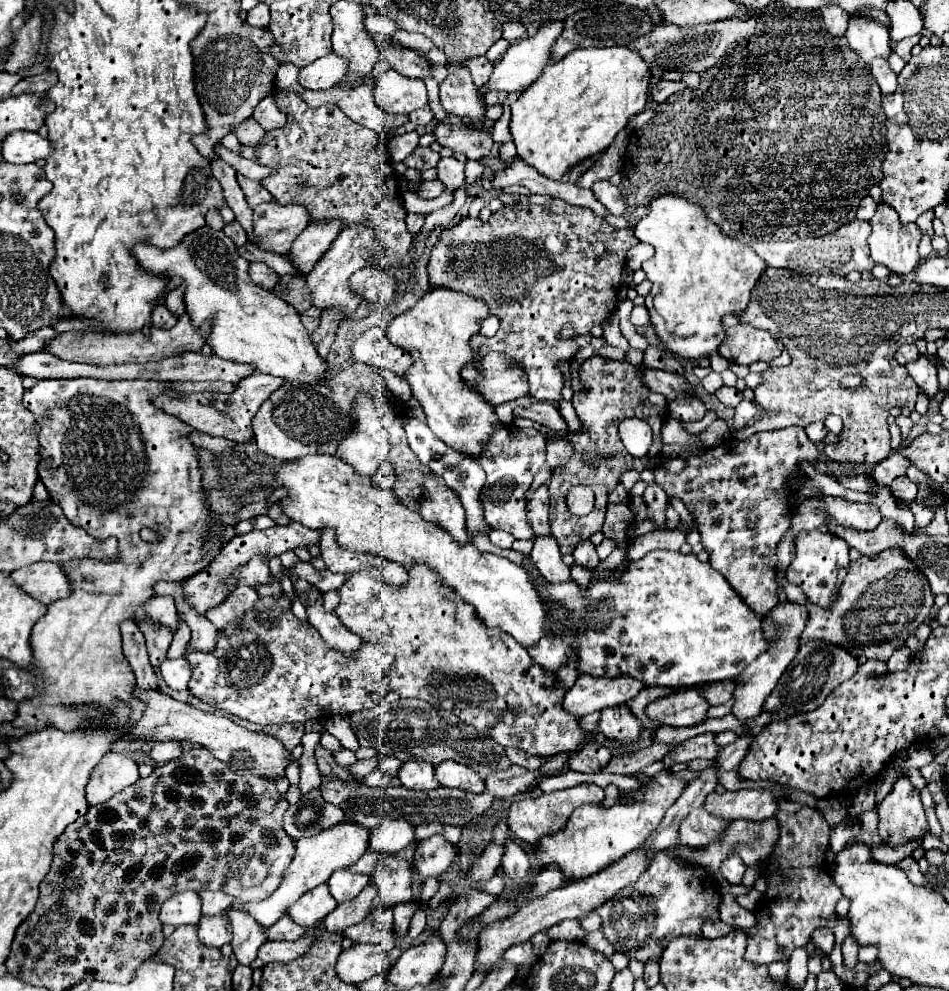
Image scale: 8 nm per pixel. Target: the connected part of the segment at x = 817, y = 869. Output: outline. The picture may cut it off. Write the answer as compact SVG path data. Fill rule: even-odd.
M778 799L776 803L778 811L774 819L778 821L780 837L770 857L762 863L768 889L762 897L764 905L754 911L756 925L746 929L748 947L744 957L756 967L786 961L796 947L806 947L812 931L824 927L820 925L820 919L836 913L836 903L842 897L842 891L830 881L830 875L824 867L830 835L830 825L826 819L802 803L788 799Z

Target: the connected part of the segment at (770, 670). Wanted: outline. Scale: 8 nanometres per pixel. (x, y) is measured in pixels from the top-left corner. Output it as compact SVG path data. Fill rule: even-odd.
M784 603L784 605L776 605L768 617L766 617L766 637L770 637L774 641L774 645L762 653L760 657L756 657L742 673L740 677L736 677L736 687L732 693L734 699L734 707L732 707L732 715L740 721L744 719L756 719L762 713L762 705L766 701L766 697L772 693L772 689L776 687L778 679L782 677L782 673L786 671L786 667L790 665L790 661L796 657L798 647L800 647L800 635L806 627L806 619L808 619L808 609L804 605L798 603Z

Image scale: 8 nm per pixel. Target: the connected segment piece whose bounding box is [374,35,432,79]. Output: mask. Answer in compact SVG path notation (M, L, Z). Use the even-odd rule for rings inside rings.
M374 35L374 43L378 45L378 51L388 59L390 67L406 77L414 79L426 79L430 75L430 63L422 59L418 53L410 49L398 49L390 47L390 39L386 35Z

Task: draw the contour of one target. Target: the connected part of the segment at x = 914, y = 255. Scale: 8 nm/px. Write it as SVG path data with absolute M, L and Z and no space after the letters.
M880 203L874 217L870 219L870 227L872 227L872 233L868 237L868 247L870 247L870 255L876 263L886 265L894 275L900 275L900 277L908 275L910 271L914 271L918 267L918 263L920 263L918 243L920 243L922 231L918 229L916 223L902 225L898 219L898 213L890 205Z

